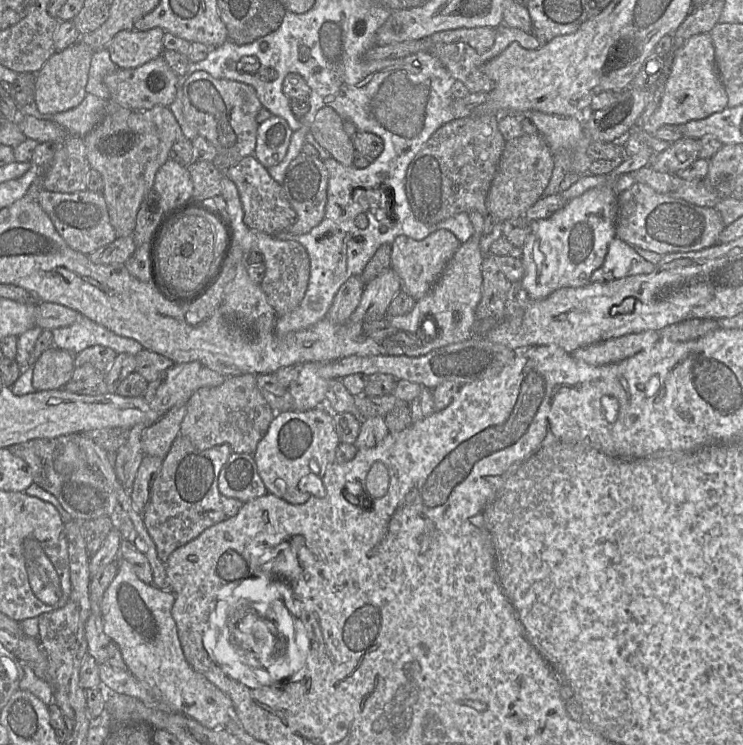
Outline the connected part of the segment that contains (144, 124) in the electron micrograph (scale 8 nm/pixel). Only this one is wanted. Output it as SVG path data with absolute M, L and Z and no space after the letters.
M109 101L103 121L83 137L90 167L97 170L103 178L102 195L117 237L133 235L137 212L143 198L153 188L158 169L170 158L171 147L183 136L169 107L155 106L150 110L133 111Z

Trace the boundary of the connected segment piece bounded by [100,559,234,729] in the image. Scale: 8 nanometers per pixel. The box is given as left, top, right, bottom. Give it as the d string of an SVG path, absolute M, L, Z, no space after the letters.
M123 559L101 601L104 632L118 646L128 670L173 712L193 718L209 729L225 729L234 717L233 703L187 661L172 616L174 602L172 591L146 584Z

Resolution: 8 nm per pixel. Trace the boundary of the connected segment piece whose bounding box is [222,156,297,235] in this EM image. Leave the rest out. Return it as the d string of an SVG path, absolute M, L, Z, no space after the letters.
M254 156L242 158L222 173L236 185L244 212L244 222L252 231L277 235L295 223L297 214L286 198L281 184L269 175L267 169Z

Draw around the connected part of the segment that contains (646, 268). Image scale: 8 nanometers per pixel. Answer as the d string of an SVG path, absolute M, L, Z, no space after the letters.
M615 237L609 243L601 267L605 271L611 271L615 279L620 279L649 274L655 269L656 265L641 257L631 245Z

